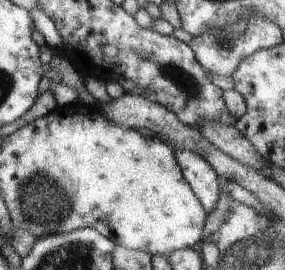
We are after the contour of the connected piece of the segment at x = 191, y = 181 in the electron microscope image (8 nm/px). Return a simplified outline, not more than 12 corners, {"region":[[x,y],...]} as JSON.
{"region":[[173,149],[183,177],[208,211],[222,191],[218,173],[197,152]]}

